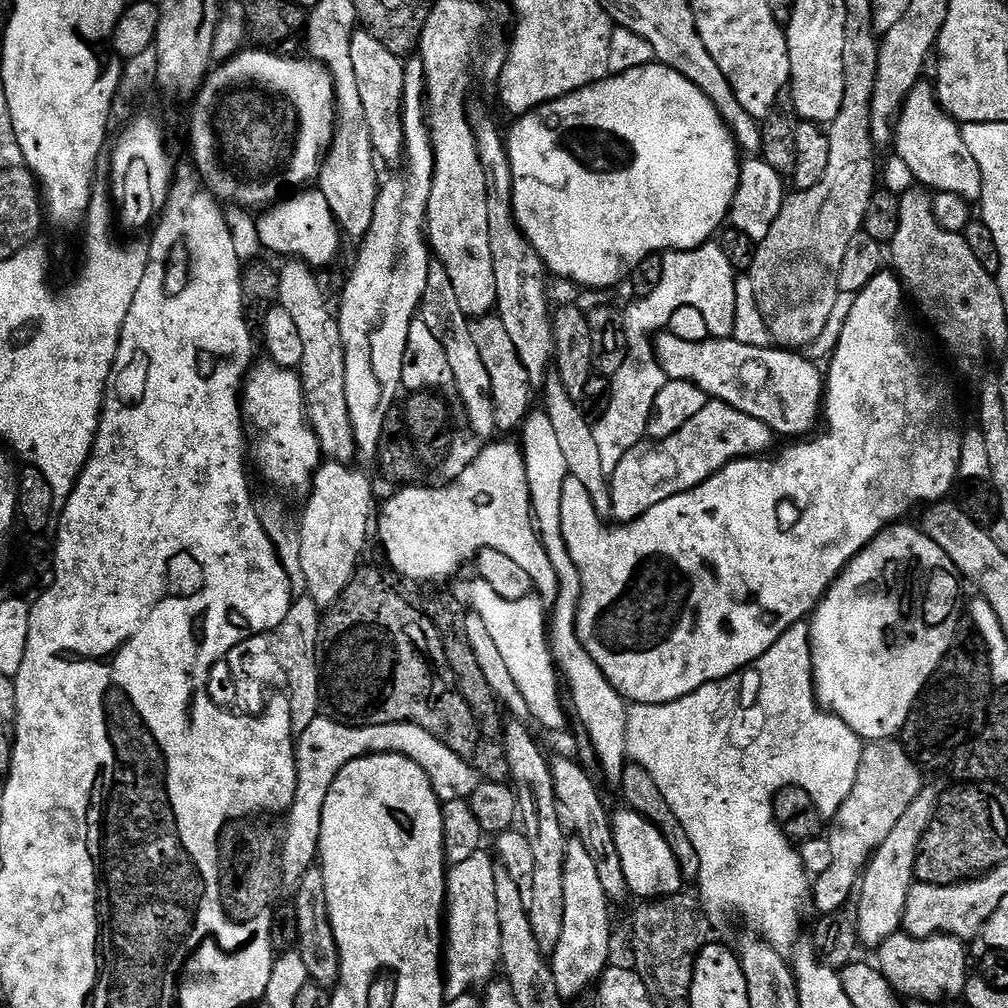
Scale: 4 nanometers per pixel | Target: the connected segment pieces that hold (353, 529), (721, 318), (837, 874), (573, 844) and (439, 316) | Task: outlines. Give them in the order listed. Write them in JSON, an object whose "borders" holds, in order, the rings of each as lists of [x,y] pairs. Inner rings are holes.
{"borders":[[[[324,462],[312,479],[308,505],[300,520],[302,571],[306,574],[308,597],[321,610],[332,607],[350,582],[368,540],[368,515],[372,512],[372,480],[348,462]]],[[[716,242],[703,244],[701,248],[692,248],[690,251],[669,252],[664,256],[662,282],[648,296],[632,299],[633,301],[623,311],[624,329],[627,334],[628,354],[616,375],[611,377],[612,397],[610,406],[606,406],[606,414],[601,420],[595,421],[594,438],[600,451],[602,470],[606,470],[609,478],[618,470],[618,462],[626,458],[626,454],[634,445],[641,443],[648,436],[648,420],[652,416],[654,398],[658,398],[658,390],[667,384],[667,376],[656,360],[653,338],[664,329],[667,329],[670,318],[678,306],[694,306],[701,311],[708,324],[712,327],[715,339],[731,339],[734,334],[734,310],[736,309],[736,277],[737,269],[732,269],[727,254],[716,245]]],[[[895,739],[865,743],[850,798],[842,802],[826,832],[830,842],[830,867],[826,874],[815,877],[810,888],[811,903],[816,903],[818,911],[835,914],[853,899],[860,877],[878,846],[882,846],[882,842],[886,842],[886,837],[890,835],[890,830],[898,826],[898,818],[906,814],[910,802],[918,798],[922,787],[919,771],[921,769],[909,756],[903,743]]],[[[575,838],[569,839],[566,846],[566,866],[562,870],[563,917],[562,938],[558,946],[550,953],[550,963],[554,974],[554,986],[566,1002],[583,997],[588,987],[595,985],[609,967],[608,955],[612,952],[612,916],[608,913],[610,901],[606,890],[602,890],[602,881],[598,878],[598,869],[590,859],[586,846]]],[[[433,262],[426,274],[426,290],[422,290],[418,319],[426,322],[427,328],[434,333],[434,338],[438,338],[442,350],[446,350],[446,362],[450,362],[454,393],[456,392],[464,406],[464,414],[473,434],[480,442],[491,441],[497,435],[498,429],[494,418],[490,374],[482,363],[482,354],[478,354],[478,346],[472,333],[472,320],[462,310],[462,302],[458,302],[458,293],[450,282],[450,274],[446,274],[439,262]]]]}

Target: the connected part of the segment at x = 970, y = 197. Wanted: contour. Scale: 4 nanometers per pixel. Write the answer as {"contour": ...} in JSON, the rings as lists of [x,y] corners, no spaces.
{"contour":[[[919,82],[900,107],[894,133],[894,152],[910,166],[910,173],[917,185],[933,193],[958,194],[969,202],[979,201],[982,194],[982,170],[970,154],[970,146],[964,141],[964,129],[949,112],[944,111],[936,89],[931,83]]]}

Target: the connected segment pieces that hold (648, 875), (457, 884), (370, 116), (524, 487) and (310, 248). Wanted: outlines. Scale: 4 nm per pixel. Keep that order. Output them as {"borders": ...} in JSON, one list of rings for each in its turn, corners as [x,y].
{"borders":[[[[621,807],[621,812],[611,813],[614,830],[614,846],[618,846],[618,858],[622,864],[622,874],[628,883],[629,893],[633,897],[641,896],[641,901],[661,900],[664,896],[681,895],[686,881],[674,858],[674,850],[666,846],[666,838],[642,814],[631,808]]],[[[481,850],[470,854],[466,862],[451,865],[446,872],[446,939],[442,944],[442,971],[444,994],[448,1000],[471,993],[479,984],[487,985],[500,968],[502,934],[498,930],[498,898],[494,898],[494,878],[498,868],[493,857],[489,853],[488,857],[486,852]]],[[[357,30],[350,42],[350,59],[354,61],[354,78],[358,78],[358,95],[362,98],[362,110],[366,113],[366,126],[370,126],[370,142],[377,157],[388,164],[399,165],[404,160],[404,127],[402,110],[404,109],[404,65],[401,57],[390,54],[378,38],[371,36],[367,30]]],[[[500,439],[485,443],[481,447],[484,449],[473,458],[472,464],[466,465],[461,470],[460,477],[445,488],[401,487],[404,489],[397,496],[390,497],[380,512],[380,544],[388,555],[389,566],[398,575],[405,576],[408,580],[417,580],[420,584],[436,584],[439,580],[448,580],[459,574],[463,564],[471,565],[488,548],[498,550],[498,554],[506,554],[506,558],[530,574],[535,595],[540,597],[544,605],[550,606],[558,598],[558,574],[542,546],[534,523],[524,450],[515,439]]],[[[300,190],[289,196],[292,196],[289,200],[284,198],[271,205],[261,215],[265,216],[256,220],[262,248],[277,252],[283,258],[303,260],[316,270],[334,263],[340,252],[342,233],[324,195],[318,190]]]]}

